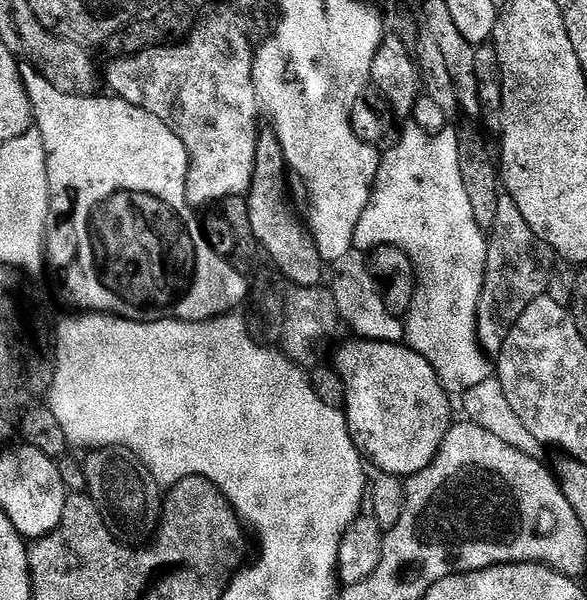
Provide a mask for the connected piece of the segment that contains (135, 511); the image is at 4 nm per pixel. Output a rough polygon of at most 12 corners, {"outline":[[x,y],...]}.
{"outline":[[88,451],[87,491],[111,534],[146,544],[165,498],[127,451]]}

